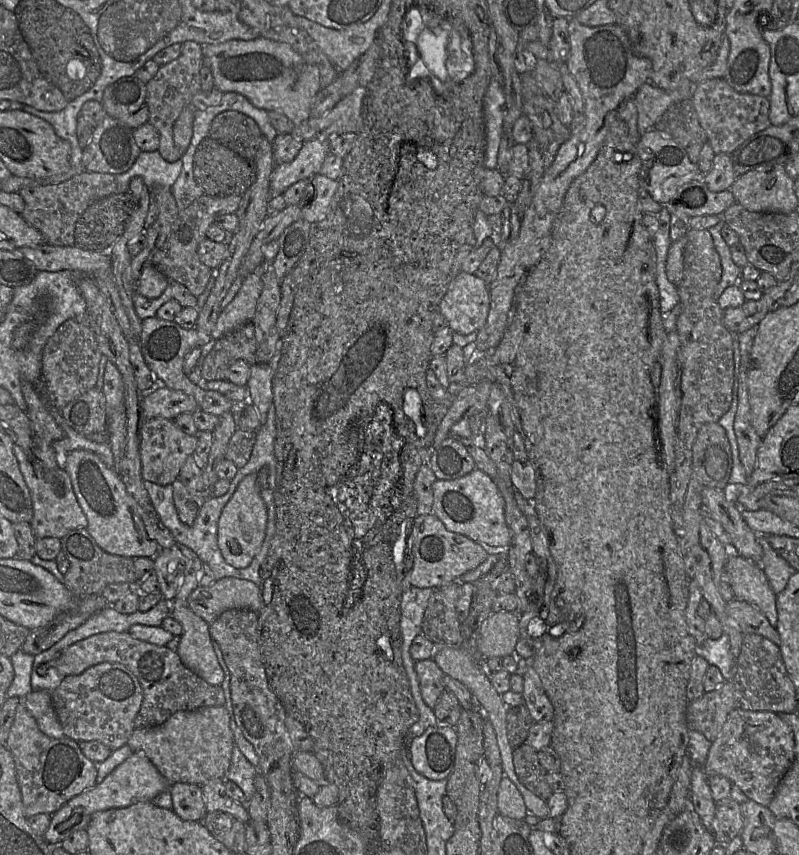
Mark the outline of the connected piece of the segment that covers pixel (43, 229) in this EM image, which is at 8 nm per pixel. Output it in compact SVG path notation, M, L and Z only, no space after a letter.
M83 172L59 184L40 184L19 191L25 208L21 216L44 237L45 244L75 246L75 226L84 211L95 201L115 194L116 176L109 173Z

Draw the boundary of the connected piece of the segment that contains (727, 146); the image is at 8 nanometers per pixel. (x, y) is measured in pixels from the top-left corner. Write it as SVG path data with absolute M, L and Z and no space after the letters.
M713 78L697 83L691 100L700 125L706 132L708 142L715 154L731 154L751 136L771 125L768 97L737 92L723 78Z

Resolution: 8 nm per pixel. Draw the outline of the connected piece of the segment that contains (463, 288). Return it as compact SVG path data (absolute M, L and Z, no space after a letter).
M463 271L451 282L439 305L448 327L460 335L478 333L486 324L489 310L489 284Z

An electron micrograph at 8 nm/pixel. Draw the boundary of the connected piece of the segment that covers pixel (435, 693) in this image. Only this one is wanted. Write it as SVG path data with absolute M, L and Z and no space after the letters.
M433 659L415 663L423 700L431 709L437 704L445 688L445 673Z

